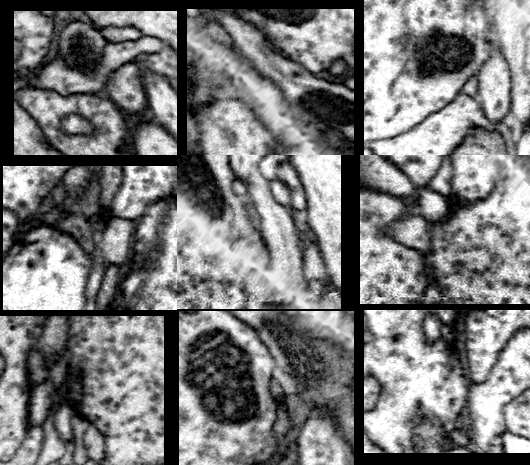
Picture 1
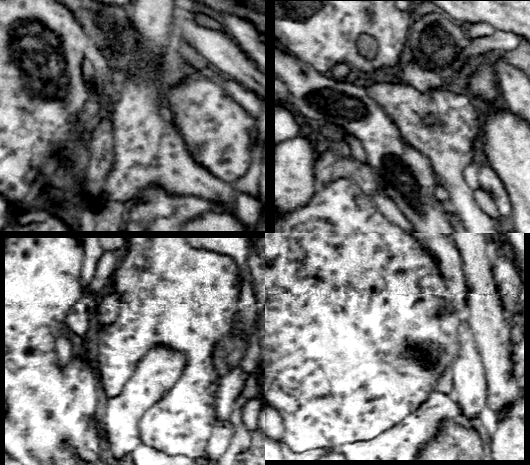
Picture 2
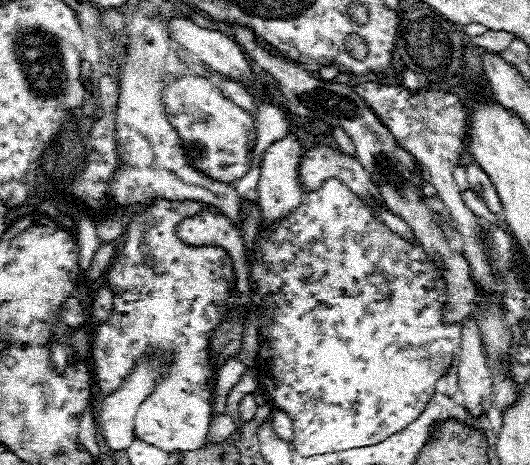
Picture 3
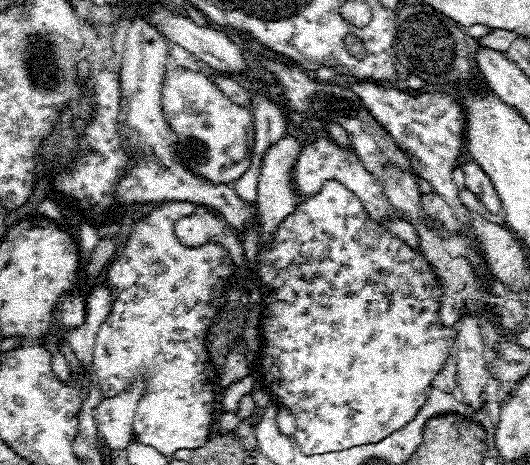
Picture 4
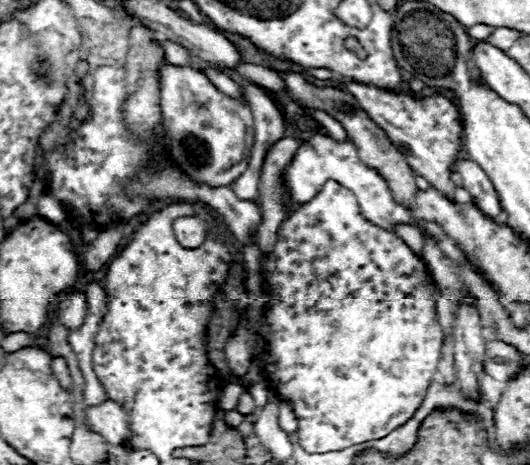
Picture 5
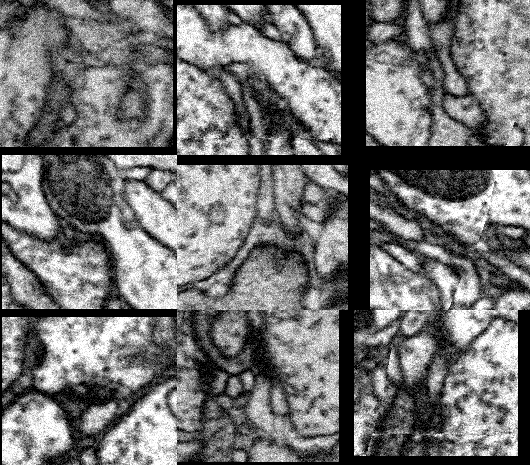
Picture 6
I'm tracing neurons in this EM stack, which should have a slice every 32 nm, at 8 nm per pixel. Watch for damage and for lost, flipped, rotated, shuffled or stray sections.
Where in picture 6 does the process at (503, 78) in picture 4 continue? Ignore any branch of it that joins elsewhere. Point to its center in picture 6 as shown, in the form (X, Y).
(163, 222)

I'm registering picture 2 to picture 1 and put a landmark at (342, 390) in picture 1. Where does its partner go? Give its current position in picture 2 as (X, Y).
(156, 73)

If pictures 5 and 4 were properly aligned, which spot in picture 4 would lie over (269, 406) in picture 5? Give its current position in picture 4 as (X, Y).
(269, 406)

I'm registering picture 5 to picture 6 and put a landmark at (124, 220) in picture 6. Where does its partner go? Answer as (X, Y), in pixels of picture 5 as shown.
(471, 77)

